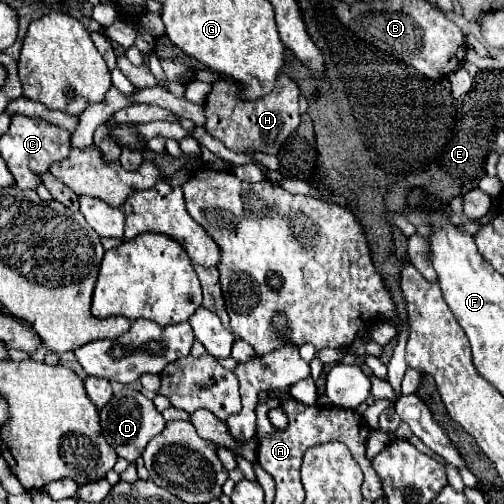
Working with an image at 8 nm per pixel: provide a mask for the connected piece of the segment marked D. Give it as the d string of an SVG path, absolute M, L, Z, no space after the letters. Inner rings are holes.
M124 388L116 392L112 400L100 410L100 426L102 426L102 436L116 450L116 454L120 458L126 458L128 462L134 462L142 456L148 440L152 440L156 434L164 430L164 418L154 408L152 400L148 400L144 394L136 390Z

